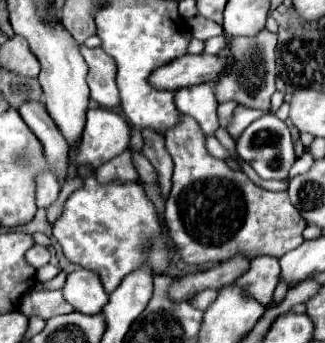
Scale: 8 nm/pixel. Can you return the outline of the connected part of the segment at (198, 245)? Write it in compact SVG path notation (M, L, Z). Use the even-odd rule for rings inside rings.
M182 114L180 122L166 130L166 150L174 160L172 174L172 190L166 200L166 228L170 232L172 242L176 244L180 256L188 264L204 264L204 262L224 262L232 258L236 252L244 252L252 258L256 256L284 256L304 242L302 230L306 228L306 220L292 206L286 192L270 192L256 186L244 172L236 172L228 168L224 160L216 160L206 150L206 136L200 130L194 118Z

